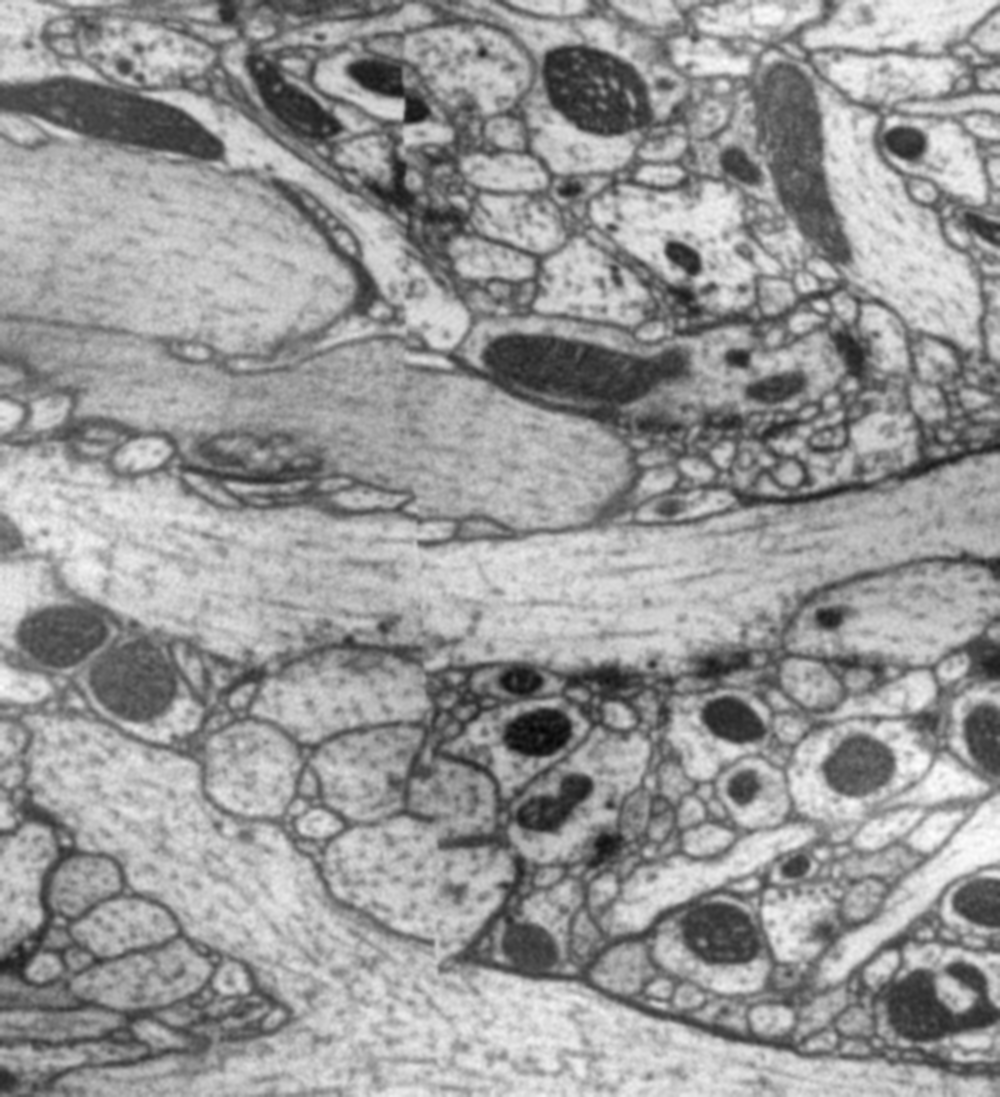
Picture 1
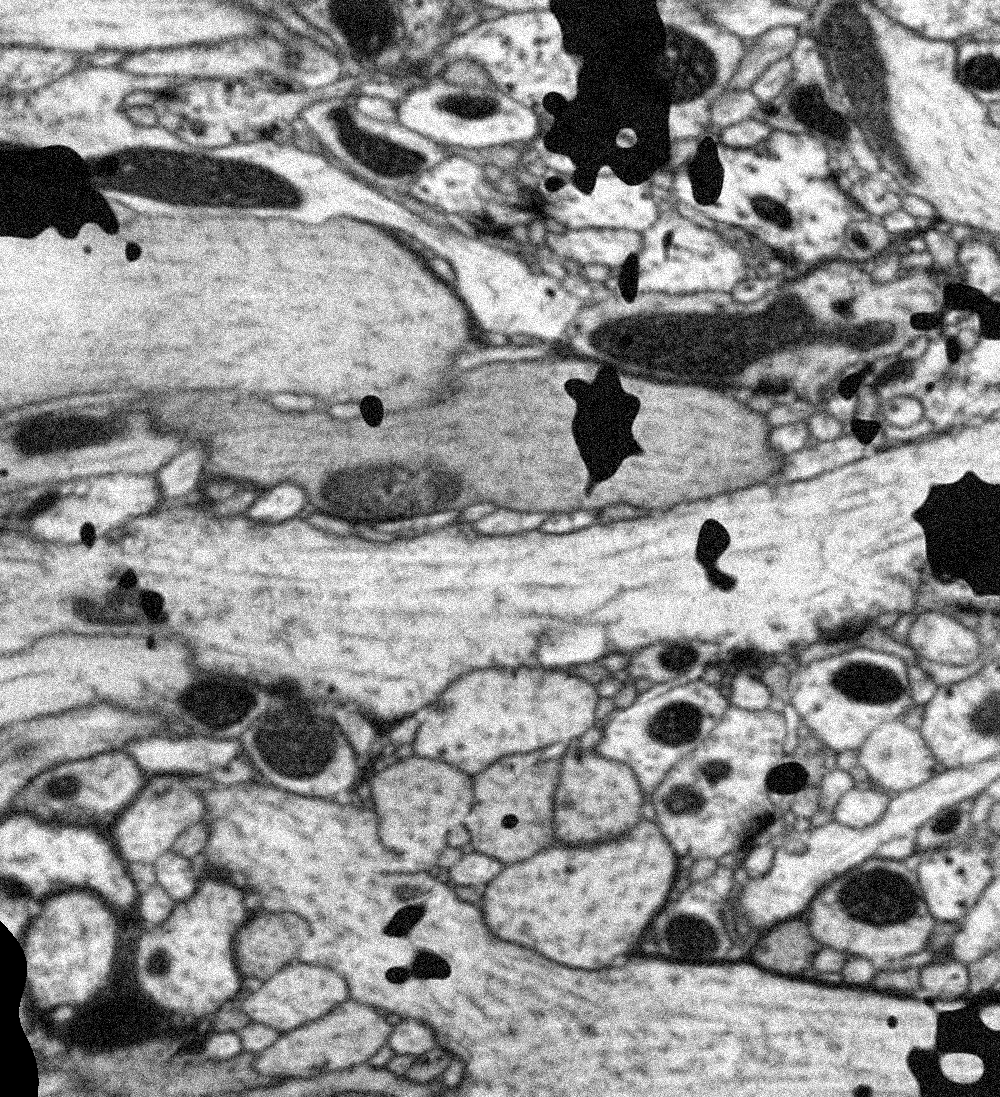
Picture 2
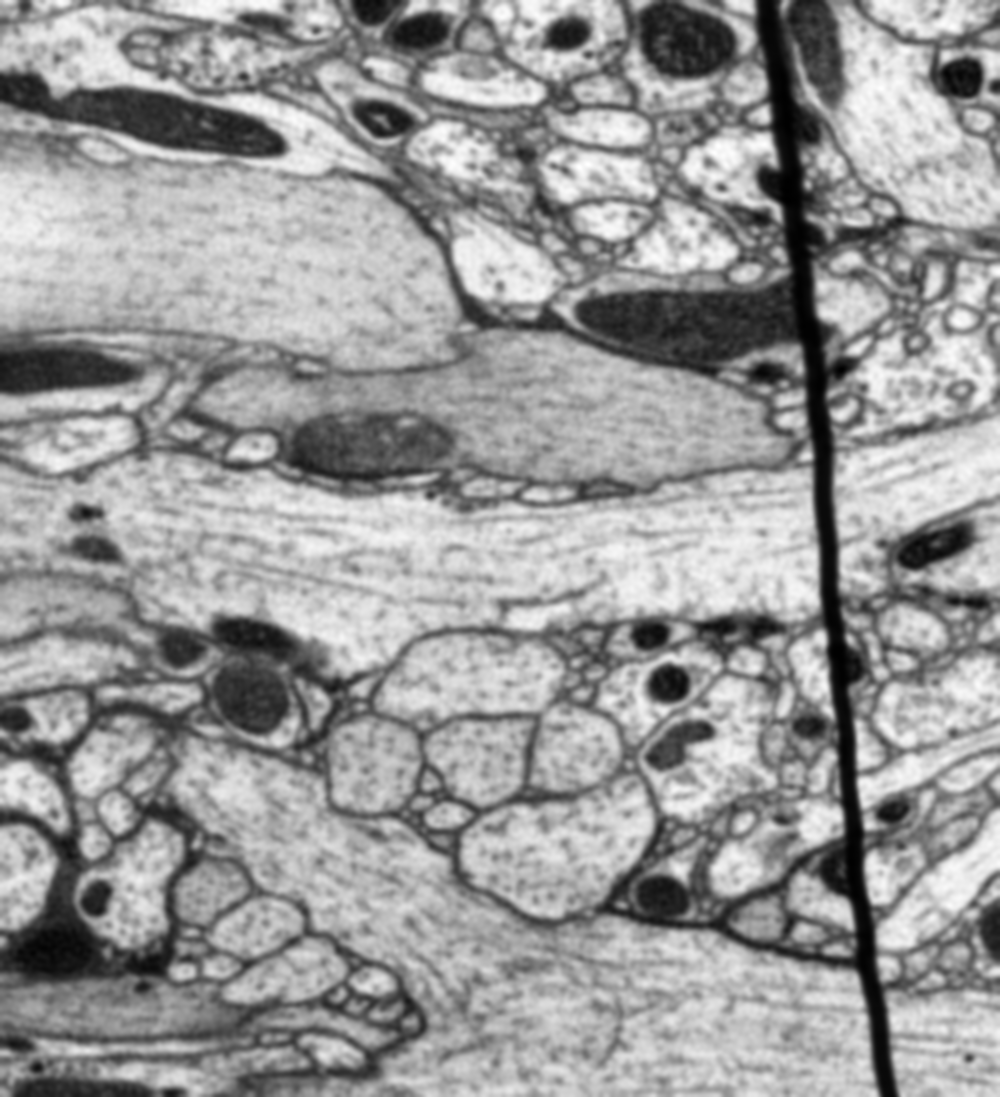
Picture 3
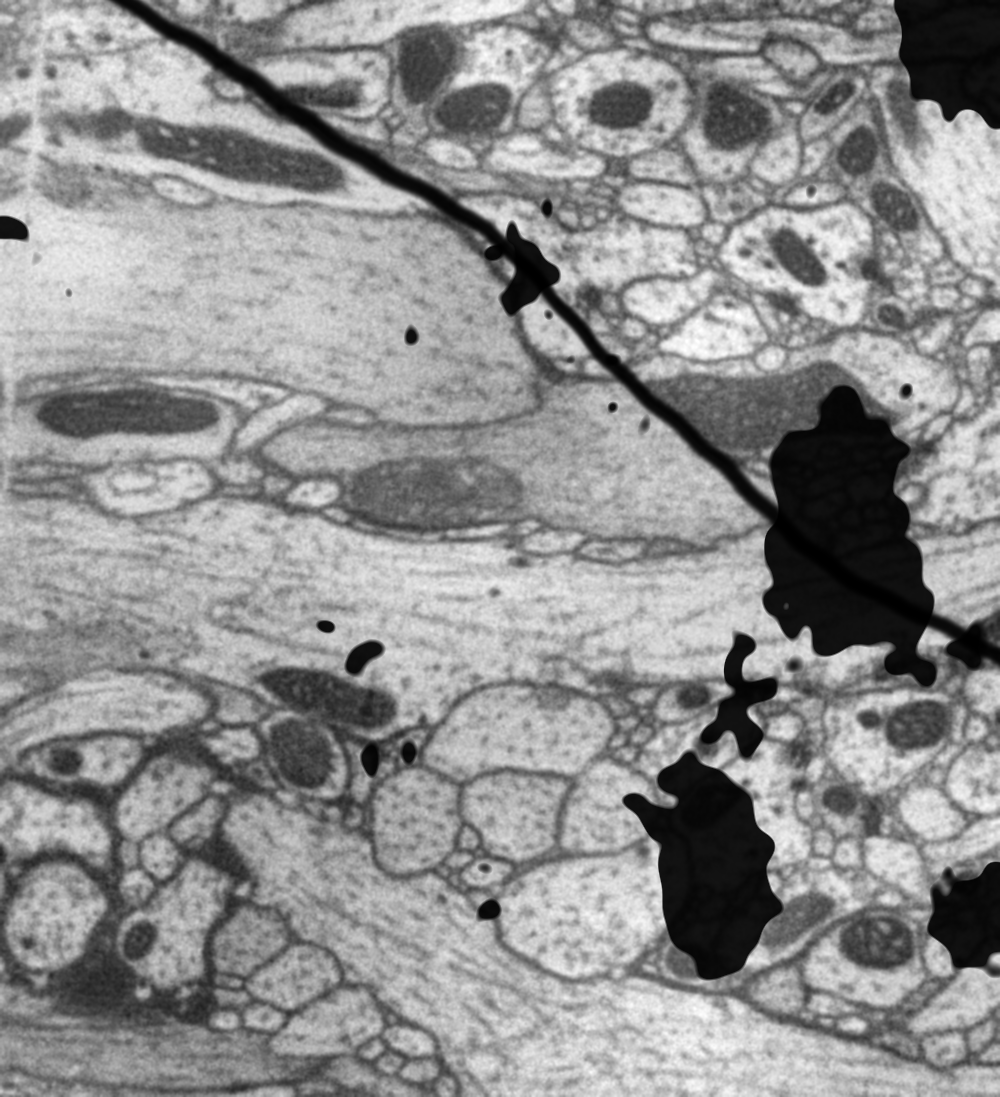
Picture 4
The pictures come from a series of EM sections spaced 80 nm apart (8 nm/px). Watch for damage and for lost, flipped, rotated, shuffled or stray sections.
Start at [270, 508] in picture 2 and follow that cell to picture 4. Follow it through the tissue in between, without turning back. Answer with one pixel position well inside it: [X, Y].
[313, 495]

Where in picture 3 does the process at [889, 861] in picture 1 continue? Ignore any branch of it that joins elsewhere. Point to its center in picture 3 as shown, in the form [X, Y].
[947, 806]

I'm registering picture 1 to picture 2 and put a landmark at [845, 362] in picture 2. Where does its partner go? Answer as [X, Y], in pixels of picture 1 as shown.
[733, 412]

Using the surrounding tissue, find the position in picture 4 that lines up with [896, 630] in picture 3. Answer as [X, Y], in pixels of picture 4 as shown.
[976, 692]

